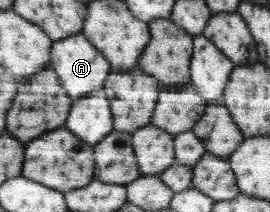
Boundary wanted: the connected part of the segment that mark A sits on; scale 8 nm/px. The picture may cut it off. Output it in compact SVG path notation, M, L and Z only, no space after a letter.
M82 33L70 35L70 38L53 41L51 62L52 68L57 72L58 79L61 80L62 87L66 89L73 101L84 97L84 95L90 95L94 91L104 89L104 83L109 74L112 73L109 61L97 51L93 43L90 43Z

